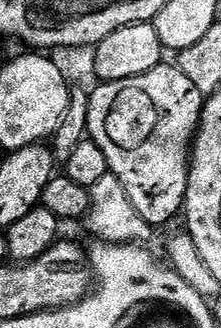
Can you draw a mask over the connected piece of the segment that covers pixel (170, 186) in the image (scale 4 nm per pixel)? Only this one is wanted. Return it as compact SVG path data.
M163 62L157 68L147 70L147 74L139 74L135 78L123 78L122 80L111 80L101 82L96 85L97 89L89 92L89 130L88 139L97 143L99 150L103 150L103 158L107 158L107 166L110 173L119 180L123 190L126 192L127 198L130 200L131 206L138 211L139 217L146 220L152 226L165 224L168 220L173 220L182 215L185 206L185 195L187 194L187 186L189 185L189 158L191 155L191 145L197 134L197 126L201 123L201 110L203 107L203 97L199 90L195 90L195 86L191 82L191 78L187 78L187 74L183 74L183 70L179 70L172 63Z

